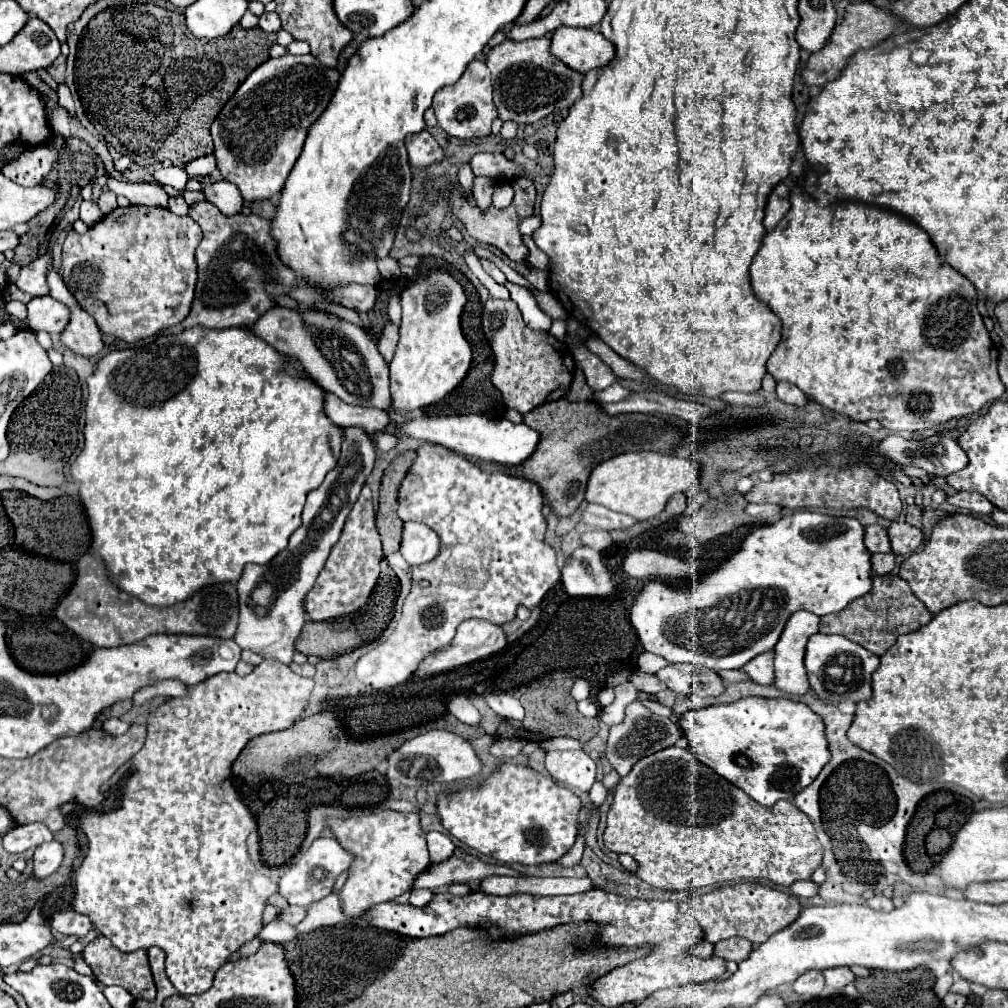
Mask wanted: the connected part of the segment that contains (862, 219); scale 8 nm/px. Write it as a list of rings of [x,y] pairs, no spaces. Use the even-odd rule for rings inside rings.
[[[798,184],[792,188],[790,202],[792,208],[782,218],[780,226],[764,236],[764,242],[750,266],[754,294],[764,304],[768,304],[768,308],[782,320],[782,340],[778,342],[774,354],[766,362],[766,368],[776,382],[792,382],[808,398],[814,398],[818,404],[838,414],[844,414],[852,420],[878,420],[888,430],[928,430],[952,418],[980,412],[984,406],[992,404],[1004,394],[1004,384],[996,370],[998,348],[990,340],[982,316],[978,314],[976,288],[972,286],[972,282],[968,282],[968,278],[964,278],[962,274],[958,274],[956,270],[952,270],[948,264],[940,260],[936,248],[932,248],[934,244],[930,242],[930,236],[922,228],[914,226],[900,214],[884,212],[856,202],[834,204],[822,210],[820,206],[816,206],[816,202],[810,196],[802,194]]]

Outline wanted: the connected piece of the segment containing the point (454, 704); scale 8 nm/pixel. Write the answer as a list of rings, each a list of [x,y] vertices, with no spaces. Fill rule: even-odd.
[[[454,696],[448,702],[448,712],[454,714],[460,722],[470,724],[470,726],[476,726],[482,722],[482,714],[470,704],[470,700],[466,696]]]

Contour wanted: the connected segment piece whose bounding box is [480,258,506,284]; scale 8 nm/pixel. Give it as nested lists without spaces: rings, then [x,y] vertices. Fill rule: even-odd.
[[[480,258],[480,262],[482,262],[482,268],[496,280],[496,282],[500,282],[500,284],[506,284],[506,276],[504,276],[504,272],[494,264],[494,262],[490,262],[490,260],[484,260],[484,258]]]

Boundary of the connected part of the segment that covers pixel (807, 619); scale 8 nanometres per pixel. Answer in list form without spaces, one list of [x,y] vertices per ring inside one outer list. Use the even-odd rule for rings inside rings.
[[[798,610],[790,616],[790,620],[784,626],[784,632],[774,646],[776,652],[776,678],[774,686],[790,696],[800,696],[810,690],[808,676],[804,670],[804,648],[812,634],[818,632],[820,616]]]

